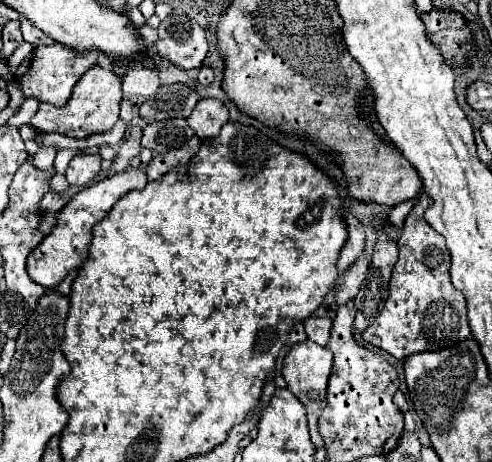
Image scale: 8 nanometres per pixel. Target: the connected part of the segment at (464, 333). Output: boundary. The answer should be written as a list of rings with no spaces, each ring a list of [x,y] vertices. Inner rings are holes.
[[[420,193],[420,199],[416,201],[414,209],[408,213],[402,233],[398,237],[398,261],[394,265],[392,271],[392,279],[390,279],[390,295],[384,303],[384,309],[378,313],[376,323],[372,323],[364,333],[364,341],[380,347],[382,351],[390,353],[396,359],[406,359],[414,353],[422,353],[422,351],[440,351],[444,347],[452,347],[464,339],[470,339],[470,325],[468,325],[468,317],[466,317],[466,301],[462,291],[456,291],[456,287],[450,281],[448,269],[450,269],[450,255],[444,243],[444,237],[440,237],[424,219],[424,211],[432,205],[432,199],[426,193]]]

